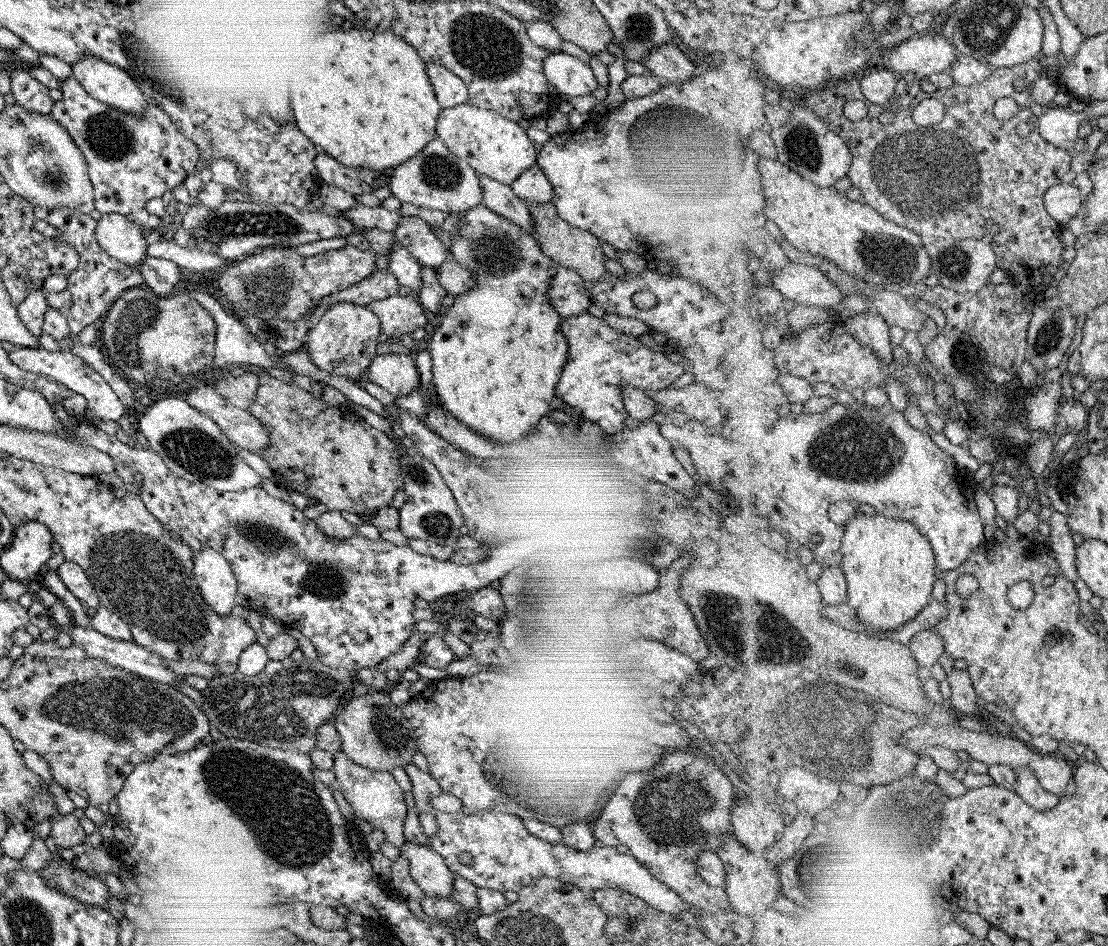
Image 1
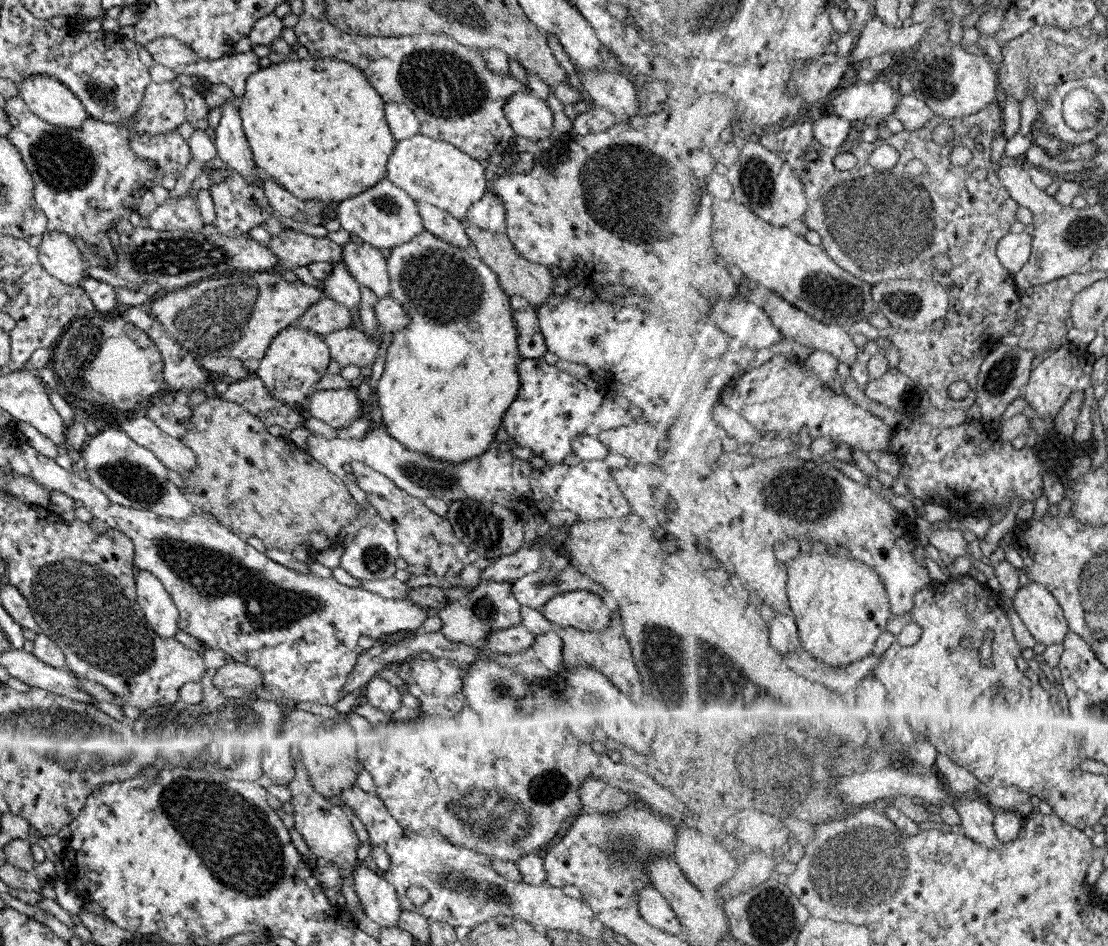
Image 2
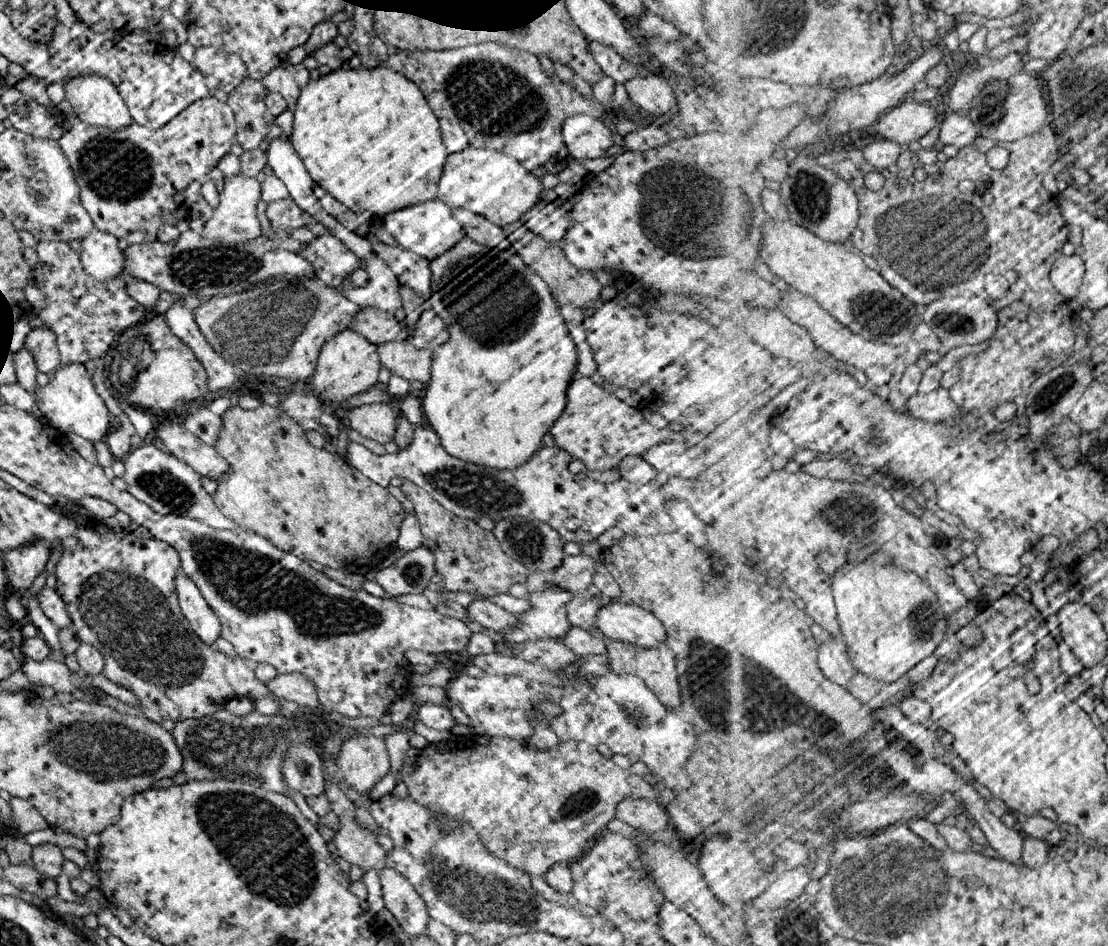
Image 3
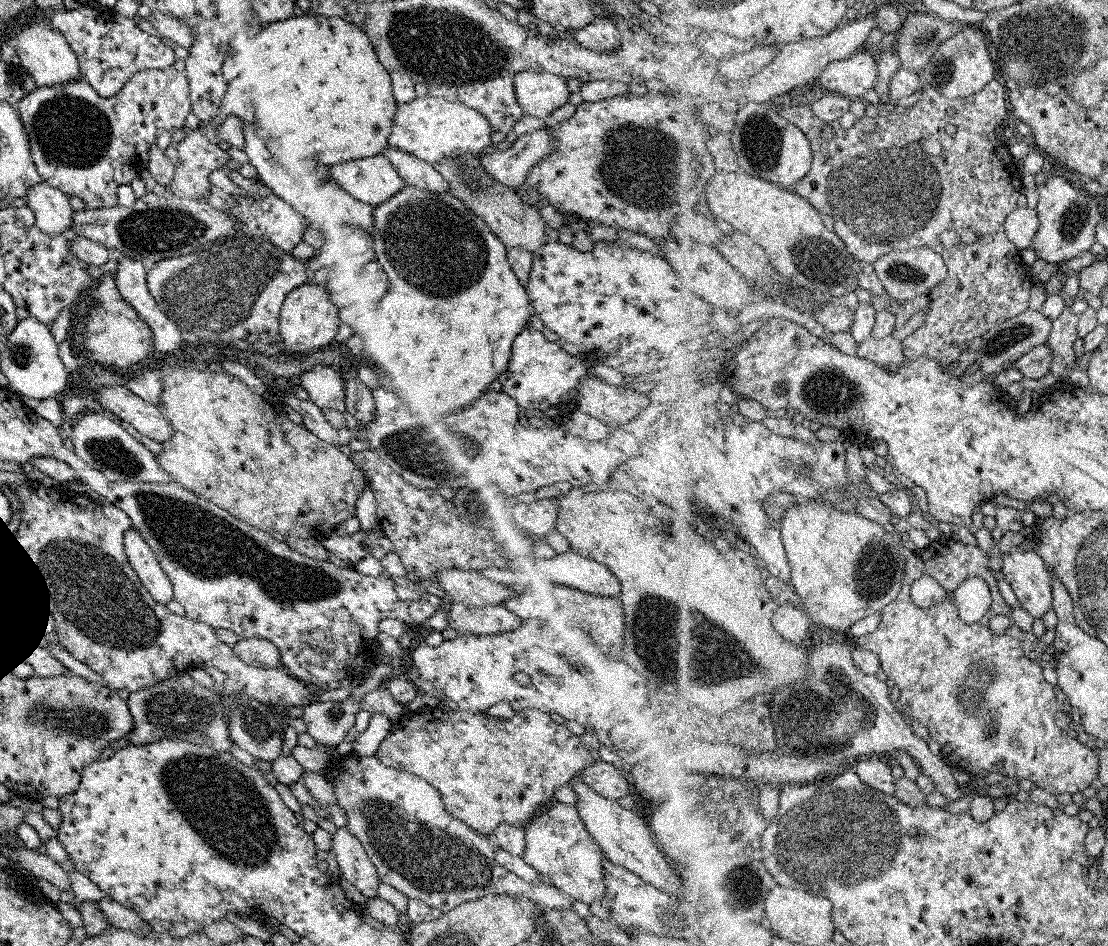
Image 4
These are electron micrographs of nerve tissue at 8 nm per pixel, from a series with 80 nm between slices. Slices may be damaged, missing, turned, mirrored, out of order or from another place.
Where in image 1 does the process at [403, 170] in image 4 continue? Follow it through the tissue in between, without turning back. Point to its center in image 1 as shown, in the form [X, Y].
[501, 199]

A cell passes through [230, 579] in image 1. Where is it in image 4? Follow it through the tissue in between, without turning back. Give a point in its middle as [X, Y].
[143, 561]

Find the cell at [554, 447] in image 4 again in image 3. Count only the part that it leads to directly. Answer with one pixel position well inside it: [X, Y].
[544, 490]

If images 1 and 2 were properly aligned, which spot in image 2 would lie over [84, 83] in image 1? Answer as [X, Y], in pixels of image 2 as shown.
[38, 112]

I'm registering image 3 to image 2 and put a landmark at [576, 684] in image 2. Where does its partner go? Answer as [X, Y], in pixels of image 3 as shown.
[620, 701]

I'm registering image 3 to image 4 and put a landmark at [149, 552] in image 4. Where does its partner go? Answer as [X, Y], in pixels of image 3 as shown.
[193, 586]

